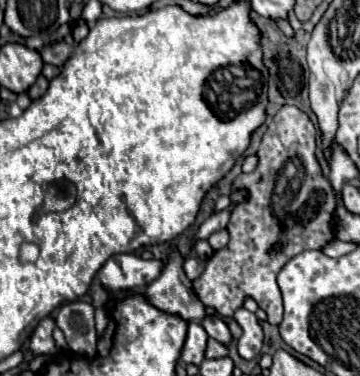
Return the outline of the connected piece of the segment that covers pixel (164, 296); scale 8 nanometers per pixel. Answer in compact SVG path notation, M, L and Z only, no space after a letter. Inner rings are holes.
M176 246L168 248L168 262L160 278L156 278L146 288L146 298L150 304L164 312L180 314L184 320L202 320L206 316L204 304L192 290L192 282L184 274L184 258Z

